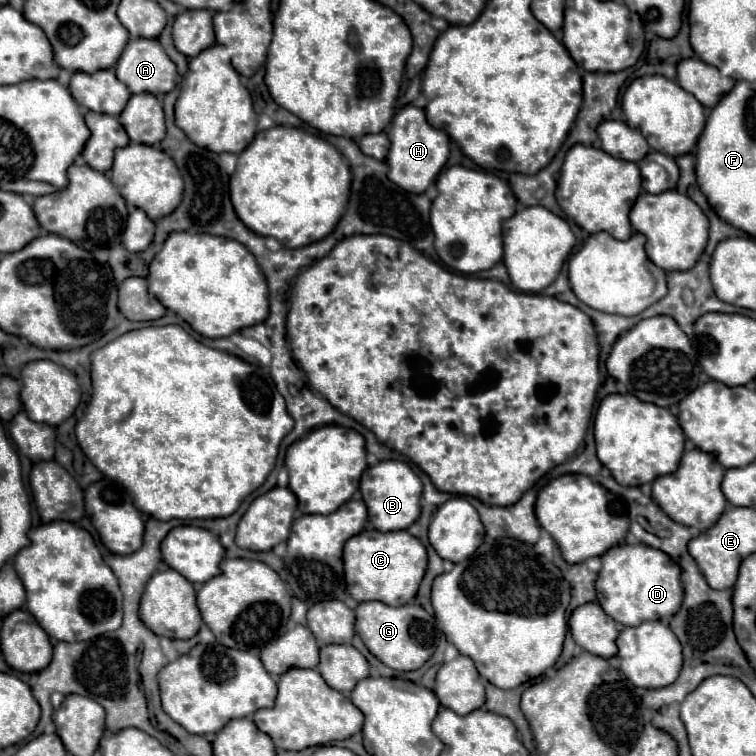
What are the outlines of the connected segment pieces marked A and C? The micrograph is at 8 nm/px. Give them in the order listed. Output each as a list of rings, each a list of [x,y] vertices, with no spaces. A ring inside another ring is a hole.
[[[131,39],[119,57],[115,73],[117,79],[121,79],[121,83],[125,83],[131,93],[165,95],[175,89],[175,81],[177,81],[177,67],[167,57],[167,53],[163,51],[157,39]]]
[[[373,527],[363,529],[359,535],[345,543],[343,551],[347,591],[357,601],[383,601],[387,605],[405,605],[417,595],[419,583],[427,571],[427,549],[407,531],[381,533]]]

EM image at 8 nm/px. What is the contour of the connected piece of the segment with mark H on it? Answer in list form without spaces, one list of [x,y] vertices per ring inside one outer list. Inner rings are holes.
[[[405,105],[391,121],[387,131],[391,149],[387,155],[389,179],[409,193],[425,193],[425,189],[435,181],[449,157],[449,137],[445,131],[437,131],[427,123],[425,111],[413,105]]]

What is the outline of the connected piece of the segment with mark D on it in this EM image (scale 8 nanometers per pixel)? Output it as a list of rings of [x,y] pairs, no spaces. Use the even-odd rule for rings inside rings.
[[[617,545],[601,555],[603,567],[597,577],[597,601],[603,611],[625,627],[641,625],[647,619],[665,621],[673,617],[683,603],[681,567],[659,549],[649,545]]]

